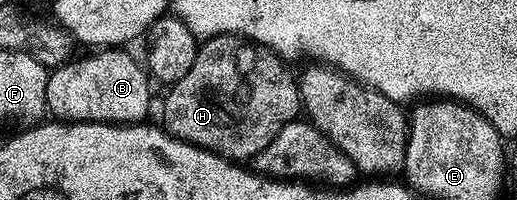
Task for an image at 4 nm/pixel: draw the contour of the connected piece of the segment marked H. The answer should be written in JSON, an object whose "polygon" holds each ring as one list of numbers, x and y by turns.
{"polygon":[[213,35,205,38,196,48,194,65,190,73,167,88,163,96,166,103,166,121,163,130,174,139,192,143,213,151,229,161,252,161,286,125,297,122,302,111,300,84,297,76,287,71,285,60,263,47,238,35]]}

